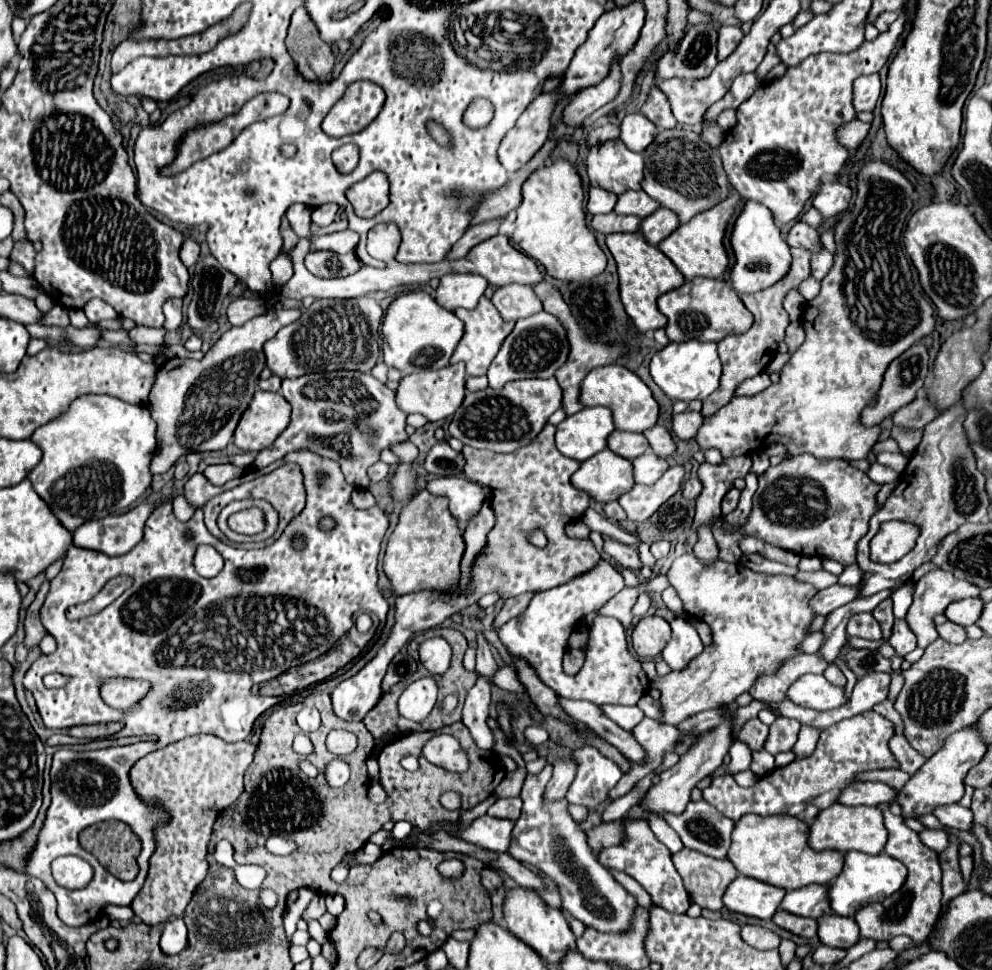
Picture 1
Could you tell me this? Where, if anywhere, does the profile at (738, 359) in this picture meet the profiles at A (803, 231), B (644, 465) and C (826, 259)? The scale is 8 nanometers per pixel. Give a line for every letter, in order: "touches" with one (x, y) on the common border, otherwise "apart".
A: touches (803, 247)
B: apart
C: touches (809, 264)

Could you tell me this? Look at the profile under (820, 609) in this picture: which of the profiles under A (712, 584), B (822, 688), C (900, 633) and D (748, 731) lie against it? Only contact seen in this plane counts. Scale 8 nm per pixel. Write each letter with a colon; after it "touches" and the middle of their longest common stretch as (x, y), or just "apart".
A: touches (810, 606)
B: apart
C: apart
D: apart

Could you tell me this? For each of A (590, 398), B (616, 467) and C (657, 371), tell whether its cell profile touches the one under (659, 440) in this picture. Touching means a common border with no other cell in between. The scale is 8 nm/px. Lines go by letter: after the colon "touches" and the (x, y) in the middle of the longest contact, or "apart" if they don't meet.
A: touches (650, 427)
B: apart
C: apart

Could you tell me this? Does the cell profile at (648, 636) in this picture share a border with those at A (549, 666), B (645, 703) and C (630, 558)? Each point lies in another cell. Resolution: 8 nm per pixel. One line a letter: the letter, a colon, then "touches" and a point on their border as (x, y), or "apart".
A: touches (636, 654)
B: apart
C: apart

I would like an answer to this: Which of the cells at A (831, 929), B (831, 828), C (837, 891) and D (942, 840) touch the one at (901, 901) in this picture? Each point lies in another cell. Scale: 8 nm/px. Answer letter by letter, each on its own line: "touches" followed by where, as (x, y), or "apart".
A: touches (858, 926)
B: touches (884, 827)
C: touches (895, 891)
D: touches (926, 845)

